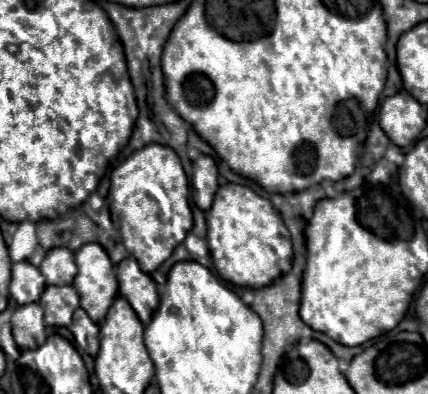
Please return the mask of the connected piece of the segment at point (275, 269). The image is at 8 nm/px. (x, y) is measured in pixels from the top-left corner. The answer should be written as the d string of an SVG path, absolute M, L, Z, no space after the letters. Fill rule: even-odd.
M226 183L216 191L214 203L210 211L206 211L208 226L207 242L212 253L212 261L220 273L220 277L238 287L260 289L270 285L274 279L290 271L293 261L293 247L290 233L281 219L280 213L272 207L272 203L260 195L256 195L250 187Z

